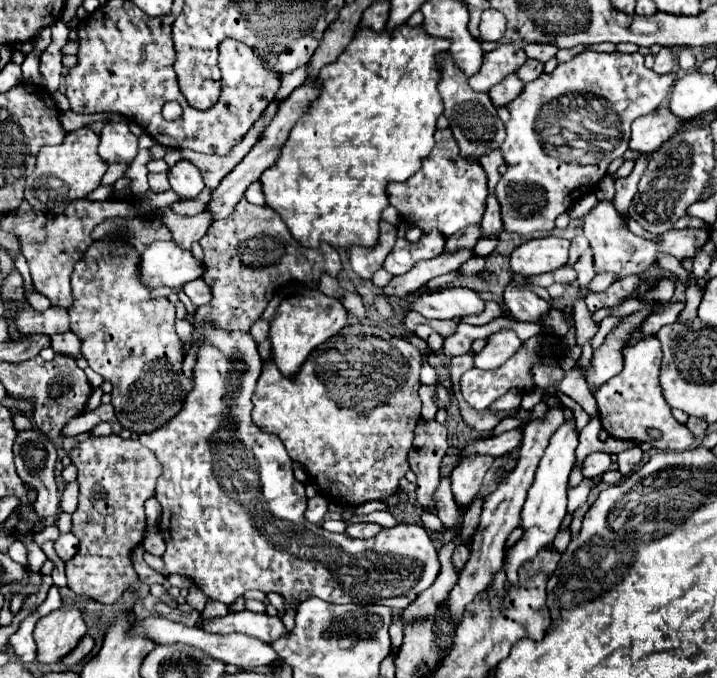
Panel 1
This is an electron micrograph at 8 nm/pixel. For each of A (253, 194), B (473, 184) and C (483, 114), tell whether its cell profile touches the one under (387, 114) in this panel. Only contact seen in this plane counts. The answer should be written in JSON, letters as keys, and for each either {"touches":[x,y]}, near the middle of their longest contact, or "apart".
{"A":{"touches":[263,191]},"B":{"touches":[414,173]},"C":{"touches":[439,80]}}

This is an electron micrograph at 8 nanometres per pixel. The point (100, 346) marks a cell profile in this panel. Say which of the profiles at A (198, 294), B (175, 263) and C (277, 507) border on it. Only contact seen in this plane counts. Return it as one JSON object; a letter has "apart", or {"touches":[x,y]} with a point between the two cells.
{"A":"apart","B":{"touches":[139,274]},"C":{"touches":[175,414]}}

